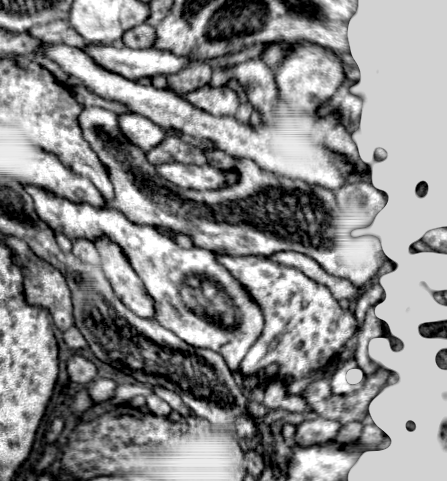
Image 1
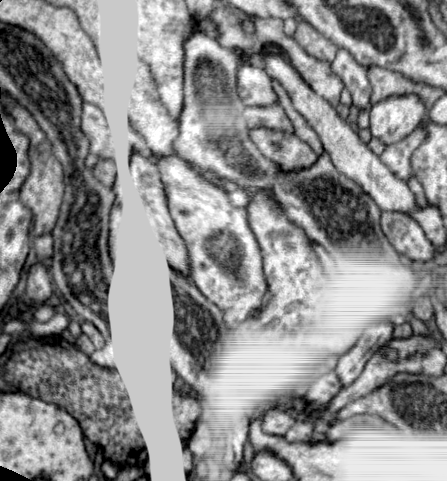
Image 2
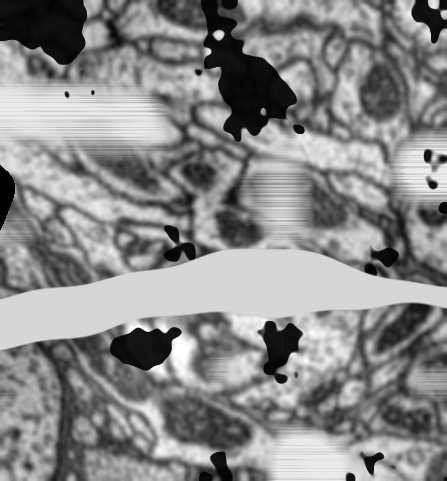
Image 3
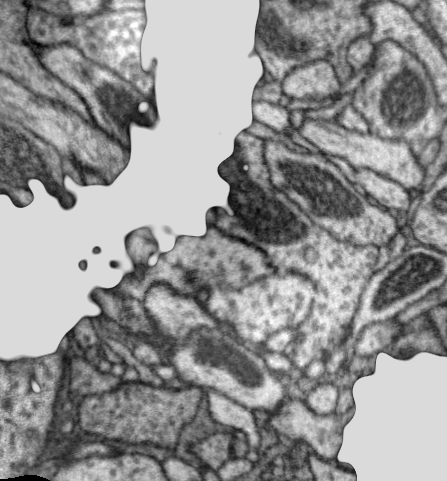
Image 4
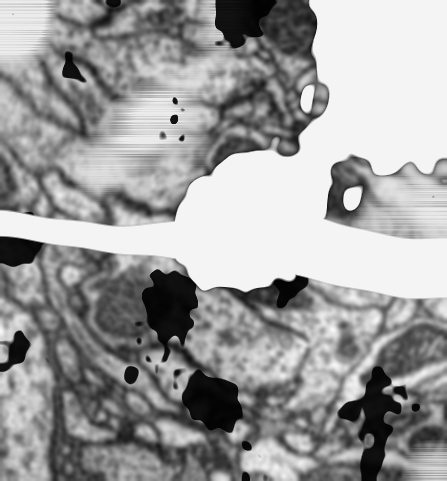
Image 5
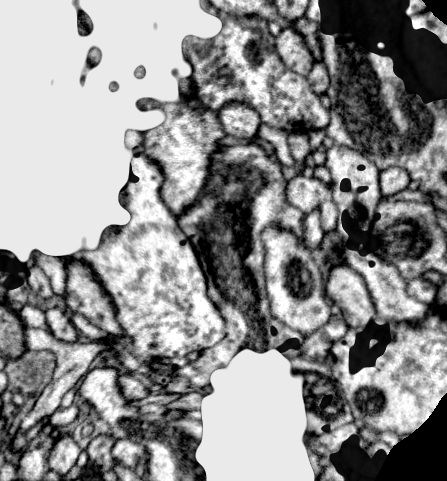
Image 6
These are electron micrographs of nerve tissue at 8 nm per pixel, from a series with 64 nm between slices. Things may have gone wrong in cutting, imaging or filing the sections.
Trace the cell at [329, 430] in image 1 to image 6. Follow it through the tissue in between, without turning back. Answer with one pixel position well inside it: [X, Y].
[133, 390]

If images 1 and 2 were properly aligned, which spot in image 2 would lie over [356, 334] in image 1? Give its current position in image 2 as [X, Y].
[343, 348]

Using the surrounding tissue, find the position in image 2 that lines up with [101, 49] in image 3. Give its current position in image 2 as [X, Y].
[247, 9]

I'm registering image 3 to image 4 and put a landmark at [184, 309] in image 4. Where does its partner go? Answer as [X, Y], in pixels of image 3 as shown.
[166, 371]

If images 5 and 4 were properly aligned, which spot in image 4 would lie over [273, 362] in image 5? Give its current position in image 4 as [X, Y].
[291, 308]

